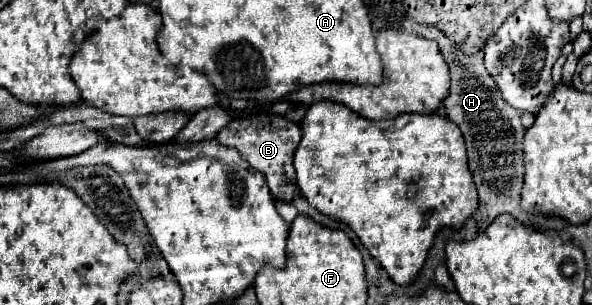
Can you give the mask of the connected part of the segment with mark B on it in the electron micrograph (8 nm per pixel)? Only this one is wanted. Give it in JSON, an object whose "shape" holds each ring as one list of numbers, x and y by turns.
{"shape":[[234,119,216,135,216,139,222,145,236,147,244,159,266,177,274,199,290,201,296,197,296,173,292,171,292,151,296,151,296,143,300,143,300,127,296,123,290,123,288,119,284,119,282,125,276,125,274,119]]}

